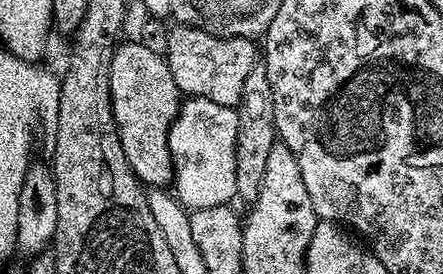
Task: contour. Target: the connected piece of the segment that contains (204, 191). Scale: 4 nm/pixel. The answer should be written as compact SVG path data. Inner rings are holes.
M188 97L169 132L171 159L175 164L173 193L188 211L226 206L237 195L236 107L215 104L212 100Z

